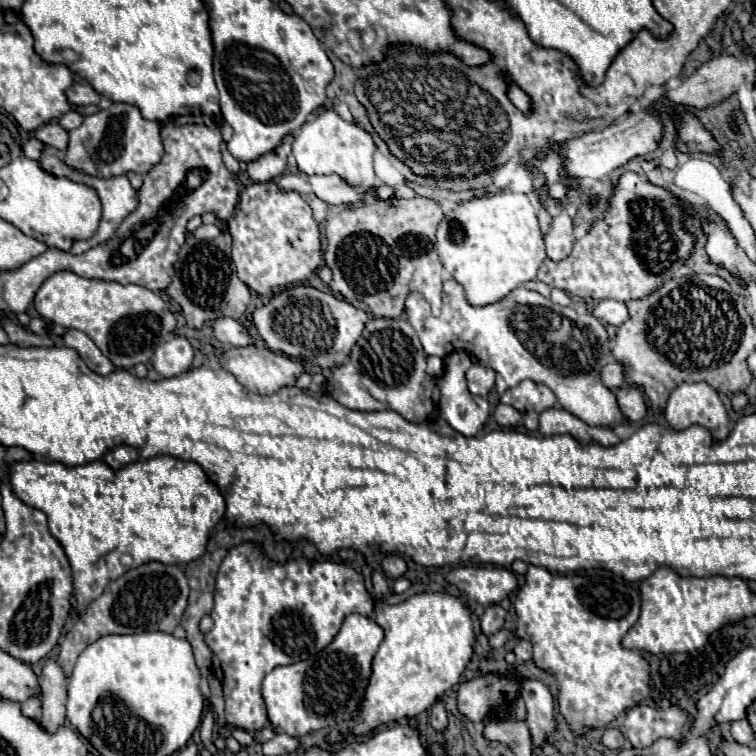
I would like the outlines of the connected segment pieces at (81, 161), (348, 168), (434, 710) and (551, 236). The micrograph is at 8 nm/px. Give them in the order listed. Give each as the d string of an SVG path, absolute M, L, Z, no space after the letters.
M113 103L111 109L101 109L95 115L85 117L77 129L69 131L65 163L69 167L103 179L125 175L127 171L143 175L151 167L155 167L163 157L163 143L159 131L161 123L145 119L135 105Z
M323 111L313 121L305 123L293 139L293 157L301 173L307 175L339 175L349 187L371 189L375 187L373 173L375 143L367 131L357 123L343 121L335 111Z
M437 701L433 707L431 707L431 715L429 715L429 723L435 731L443 733L447 729L447 713L445 713L445 707L441 701Z
M565 205L553 217L551 231L545 235L545 251L551 261L563 261L573 249L573 209Z

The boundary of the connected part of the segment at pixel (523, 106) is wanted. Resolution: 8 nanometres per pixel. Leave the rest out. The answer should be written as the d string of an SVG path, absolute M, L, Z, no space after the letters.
M511 85L509 87L509 99L515 103L515 107L517 109L521 109L521 111L529 111L529 107L531 107L531 99L517 87L517 85Z

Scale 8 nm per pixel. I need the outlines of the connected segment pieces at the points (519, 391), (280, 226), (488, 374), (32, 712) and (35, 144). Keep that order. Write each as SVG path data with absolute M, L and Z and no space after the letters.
M523 381L517 387L505 391L499 401L515 407L517 411L535 411L535 413L555 407L555 403L557 403L557 399L549 387L533 383L533 381Z
M275 181L243 187L227 228L233 237L231 259L237 273L241 281L259 295L267 295L275 287L301 283L321 265L319 227L311 215L309 203L299 193L279 191Z
M471 365L467 369L467 387L473 395L487 397L487 393L495 387L495 371L483 365Z
M31 695L31 697L23 703L23 709L21 709L21 711L23 711L23 715L39 721L39 717L41 717L41 697L39 697L39 695Z
M31 137L25 145L23 145L23 155L25 157L29 157L29 159L39 159L39 155L41 155L41 151L43 151L43 143L41 141L37 141L35 137Z

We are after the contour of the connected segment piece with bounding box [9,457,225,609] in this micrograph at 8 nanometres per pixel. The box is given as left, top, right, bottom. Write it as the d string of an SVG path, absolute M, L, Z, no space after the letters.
M175 457L135 461L117 471L101 459L81 467L67 467L37 459L17 461L9 467L9 483L15 497L47 515L51 535L63 545L69 563L73 563L71 571L79 609L85 609L93 599L97 599L109 581L121 577L133 567L139 567L141 563L189 563L201 557L205 553L207 533L223 519L225 513L225 501L219 489L207 479L205 471L193 461L181 461Z

